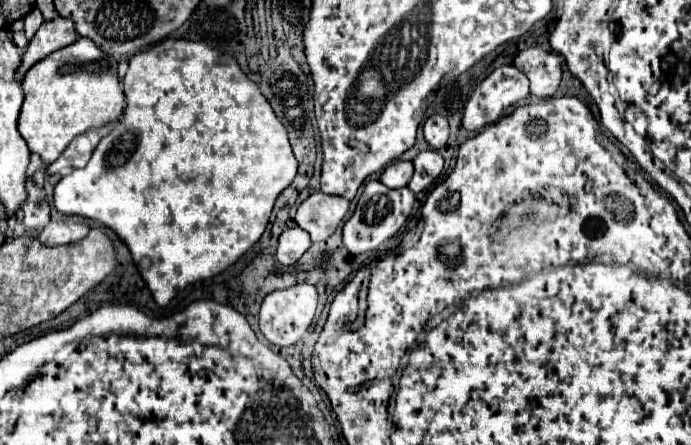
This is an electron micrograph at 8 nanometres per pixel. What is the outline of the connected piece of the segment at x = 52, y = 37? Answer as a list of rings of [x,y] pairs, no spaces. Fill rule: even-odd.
[[[54,18],[50,22],[44,22],[40,26],[40,30],[34,34],[34,38],[30,40],[24,56],[22,56],[22,64],[20,64],[20,70],[18,74],[24,76],[32,64],[36,64],[38,60],[46,58],[48,54],[64,48],[64,46],[70,46],[78,40],[78,34],[76,34],[76,28],[74,28],[74,22],[70,18]]]

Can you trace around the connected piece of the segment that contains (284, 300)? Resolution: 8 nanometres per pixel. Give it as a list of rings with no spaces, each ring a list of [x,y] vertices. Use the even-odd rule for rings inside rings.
[[[302,282],[286,290],[274,290],[268,294],[262,302],[260,308],[260,330],[268,338],[268,342],[276,346],[292,346],[298,340],[302,340],[314,320],[316,314],[316,304],[318,304],[318,292],[312,284]]]

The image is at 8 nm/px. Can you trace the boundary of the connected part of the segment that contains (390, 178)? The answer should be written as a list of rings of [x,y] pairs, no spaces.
[[[394,162],[394,164],[390,164],[390,166],[382,172],[380,180],[382,180],[382,184],[386,184],[388,188],[404,188],[404,186],[410,182],[412,172],[414,172],[412,162]]]

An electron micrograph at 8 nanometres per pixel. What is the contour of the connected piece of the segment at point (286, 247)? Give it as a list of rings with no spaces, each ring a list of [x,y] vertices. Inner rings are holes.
[[[290,228],[284,230],[278,248],[276,248],[276,258],[282,266],[292,266],[308,248],[310,248],[310,236],[302,228]]]

